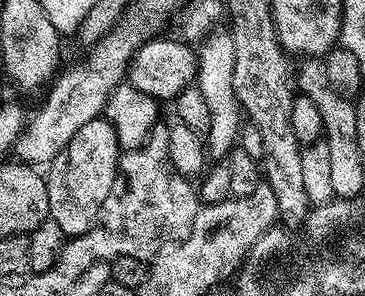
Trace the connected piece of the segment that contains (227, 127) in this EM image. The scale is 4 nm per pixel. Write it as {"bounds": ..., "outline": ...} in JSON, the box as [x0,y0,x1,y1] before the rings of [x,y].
{"bounds":[197,32,245,160],"outline":[[[215,32],[204,38],[197,50],[199,59],[197,84],[201,88],[201,93],[205,95],[205,105],[209,108],[209,132],[205,135],[205,141],[208,155],[215,160],[226,159],[231,151],[236,149],[239,132],[245,122],[233,88],[233,64],[235,63],[233,40],[230,33],[219,33]]]}

